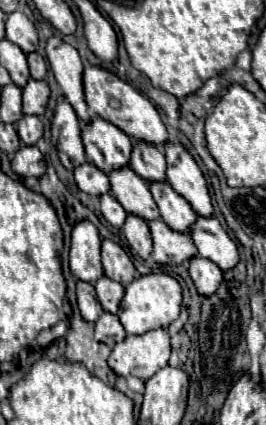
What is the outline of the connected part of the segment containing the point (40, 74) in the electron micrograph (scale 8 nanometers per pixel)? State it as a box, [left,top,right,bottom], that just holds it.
[28,52,48,80]

